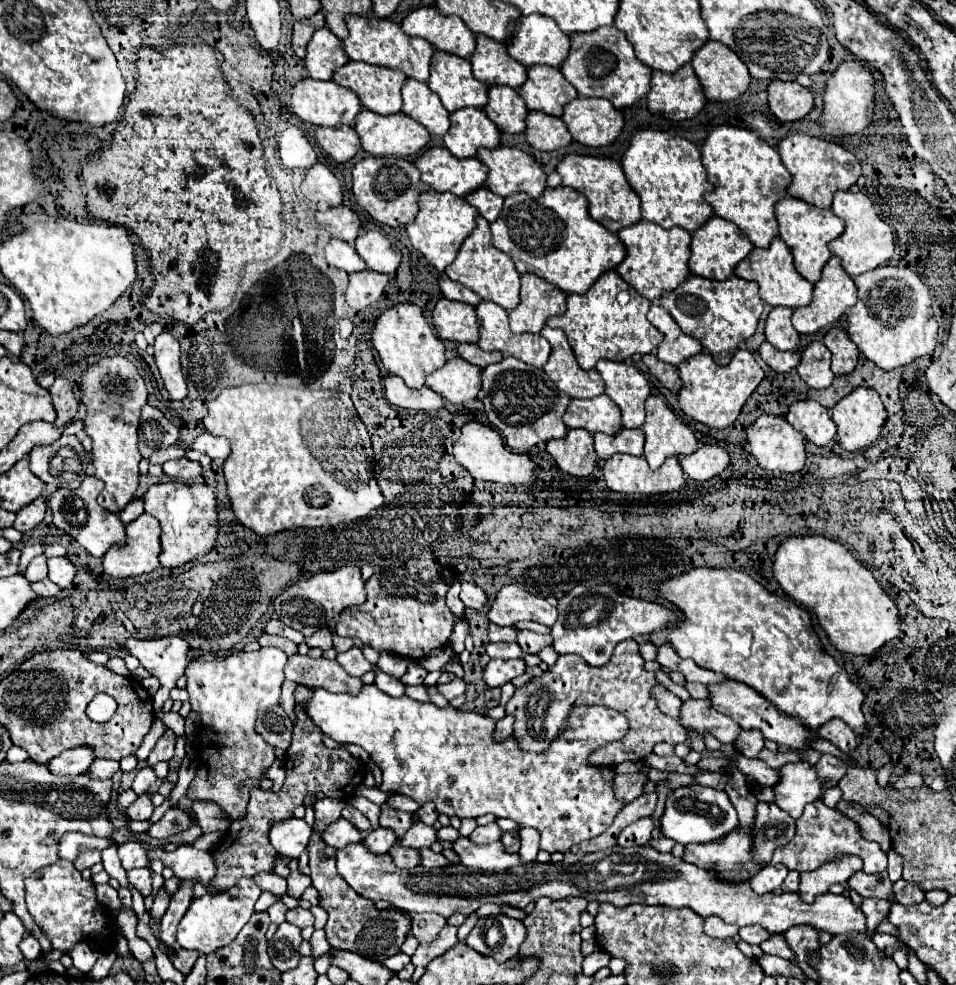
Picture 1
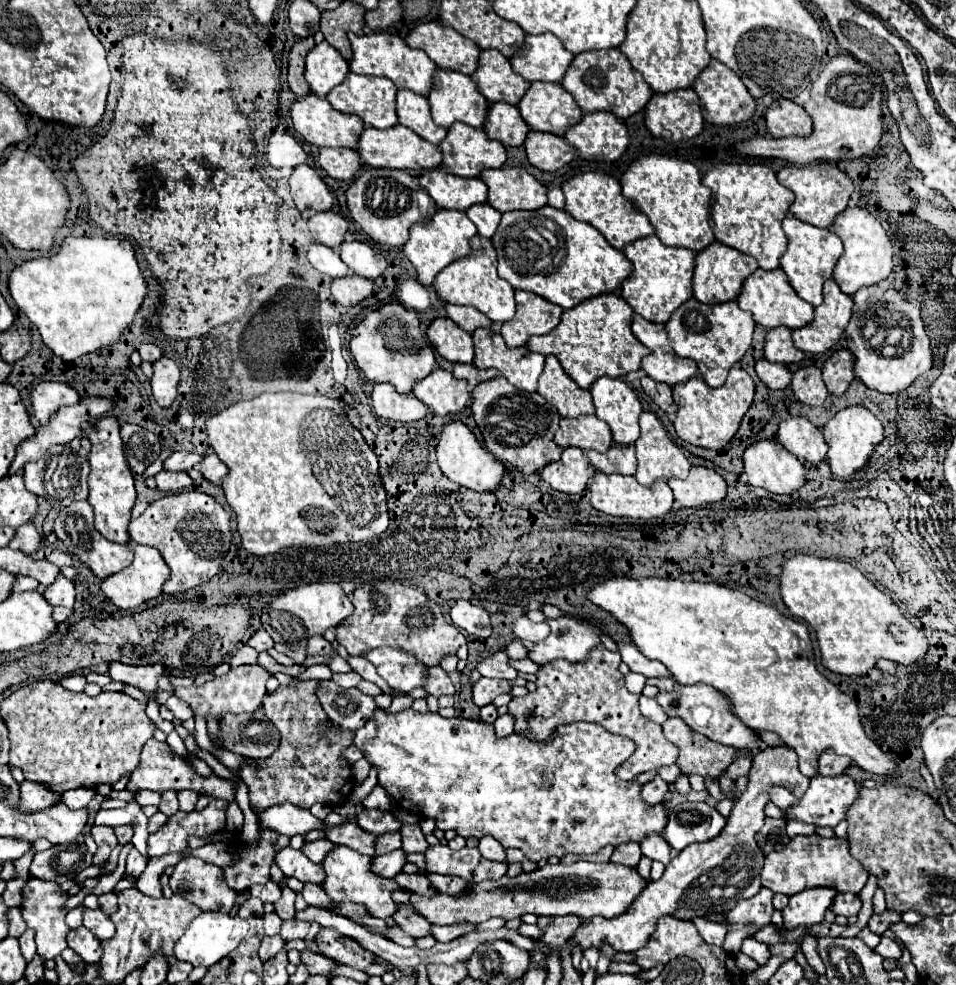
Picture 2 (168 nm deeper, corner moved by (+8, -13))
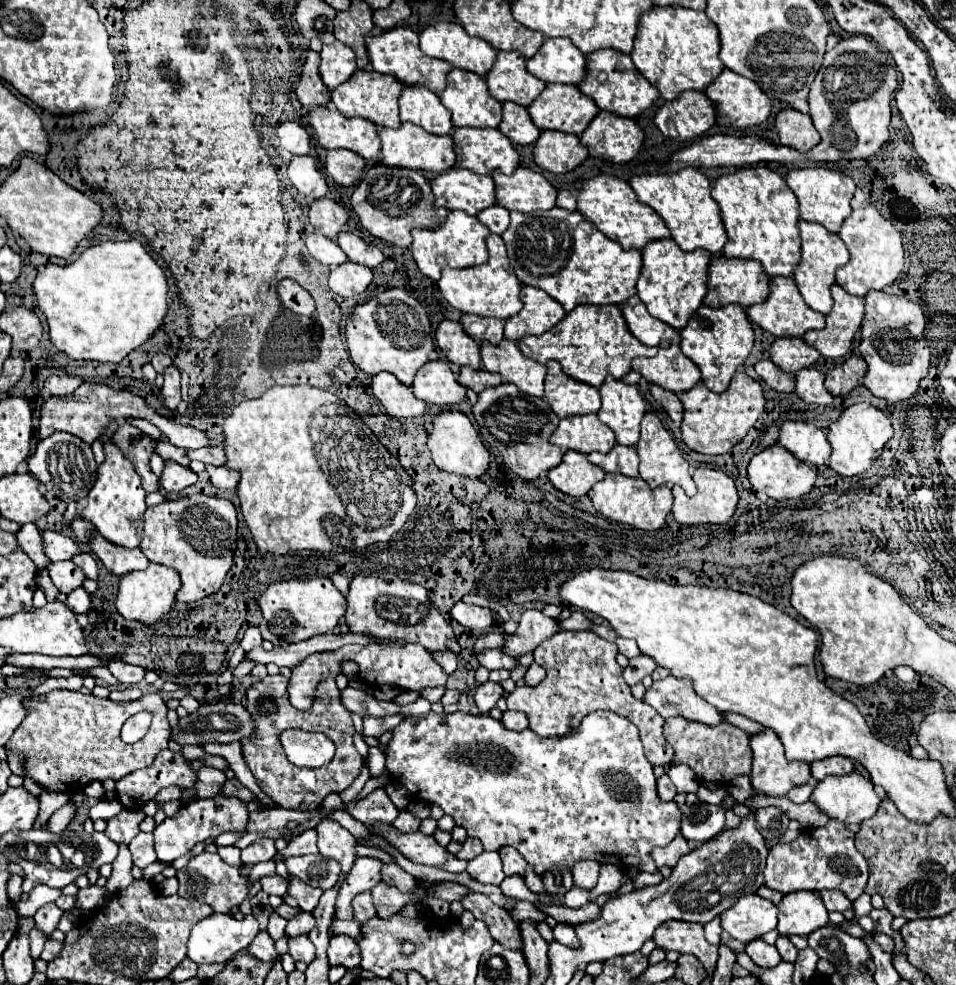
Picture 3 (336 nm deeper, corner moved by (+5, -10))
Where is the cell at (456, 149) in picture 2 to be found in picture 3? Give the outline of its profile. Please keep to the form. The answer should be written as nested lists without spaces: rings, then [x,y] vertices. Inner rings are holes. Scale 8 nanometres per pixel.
[[[464,129],[452,133],[456,167],[470,169],[478,175],[500,169],[510,175],[518,167],[518,153],[514,145],[498,129]]]

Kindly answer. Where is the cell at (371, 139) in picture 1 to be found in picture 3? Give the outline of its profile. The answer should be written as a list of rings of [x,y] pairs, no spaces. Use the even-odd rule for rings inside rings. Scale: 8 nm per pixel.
[[[402,123],[398,129],[378,127],[378,137],[382,143],[380,163],[384,163],[388,167],[424,169],[424,171],[432,171],[432,173],[444,173],[444,171],[454,167],[456,155],[452,149],[452,137],[450,135],[438,137],[438,135],[426,133],[422,127],[418,127],[414,123]]]

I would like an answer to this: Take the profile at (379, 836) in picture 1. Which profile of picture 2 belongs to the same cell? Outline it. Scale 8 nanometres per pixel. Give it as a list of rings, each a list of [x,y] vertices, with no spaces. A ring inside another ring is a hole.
[[[387,832],[377,836],[377,854],[387,854],[401,848],[401,832]]]

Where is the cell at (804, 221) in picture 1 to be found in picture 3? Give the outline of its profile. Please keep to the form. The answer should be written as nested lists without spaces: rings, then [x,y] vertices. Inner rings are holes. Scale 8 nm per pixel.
[[[800,221],[800,237],[802,237],[802,257],[794,269],[794,281],[804,297],[804,301],[820,313],[828,313],[832,309],[832,295],[830,295],[830,285],[834,283],[834,271],[848,263],[850,253],[846,249],[846,245],[842,243],[842,239],[836,233],[830,233],[826,227],[818,225],[818,223],[808,223],[808,221]]]

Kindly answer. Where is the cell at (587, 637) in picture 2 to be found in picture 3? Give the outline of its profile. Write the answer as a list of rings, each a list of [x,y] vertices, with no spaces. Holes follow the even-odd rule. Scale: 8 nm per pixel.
[[[528,609],[524,611],[516,635],[508,637],[502,651],[506,651],[512,657],[522,657],[526,653],[534,653],[534,649],[550,639],[550,635],[556,635],[560,631],[558,619],[546,617],[542,611]]]

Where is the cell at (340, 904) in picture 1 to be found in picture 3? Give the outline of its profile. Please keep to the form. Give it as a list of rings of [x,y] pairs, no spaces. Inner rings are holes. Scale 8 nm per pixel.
[[[330,937],[328,947],[328,961],[330,965],[344,965],[344,967],[358,967],[362,957],[358,951],[358,943],[346,937]]]

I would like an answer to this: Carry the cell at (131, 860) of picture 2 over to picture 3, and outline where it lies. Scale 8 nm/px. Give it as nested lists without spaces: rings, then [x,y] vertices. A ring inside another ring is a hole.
[[[138,833],[132,841],[130,841],[130,853],[132,853],[132,861],[136,867],[144,869],[150,863],[156,861],[156,853],[152,847],[152,833]]]

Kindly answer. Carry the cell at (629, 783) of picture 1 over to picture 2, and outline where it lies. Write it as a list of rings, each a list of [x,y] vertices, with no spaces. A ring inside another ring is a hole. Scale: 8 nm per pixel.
[[[657,776],[655,780],[651,780],[651,782],[647,782],[643,786],[641,794],[645,796],[645,802],[647,804],[659,804],[659,802],[663,802],[663,796],[665,796],[667,790],[669,790],[669,784],[663,778]]]

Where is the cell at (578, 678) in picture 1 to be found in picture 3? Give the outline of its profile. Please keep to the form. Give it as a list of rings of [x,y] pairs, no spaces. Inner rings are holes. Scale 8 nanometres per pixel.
[[[560,631],[558,635],[544,641],[538,651],[534,651],[534,661],[546,669],[546,679],[536,687],[516,687],[506,697],[508,709],[526,713],[530,721],[528,727],[542,737],[566,735],[576,729],[588,713],[598,709],[614,711],[638,727],[650,765],[666,767],[674,759],[674,749],[662,735],[664,719],[650,705],[634,699],[622,677],[622,667],[616,663],[616,655],[618,647],[592,631]]]

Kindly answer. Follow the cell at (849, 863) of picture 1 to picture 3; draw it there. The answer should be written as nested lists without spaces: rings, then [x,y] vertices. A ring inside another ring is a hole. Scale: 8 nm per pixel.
[[[794,891],[778,903],[778,909],[780,935],[806,937],[828,923],[828,911],[822,907],[822,897],[816,891]]]

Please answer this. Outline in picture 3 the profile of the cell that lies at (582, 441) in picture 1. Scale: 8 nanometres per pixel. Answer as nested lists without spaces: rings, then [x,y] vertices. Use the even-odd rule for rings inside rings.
[[[568,451],[562,463],[548,471],[548,479],[552,481],[552,485],[562,493],[574,497],[586,495],[592,489],[592,485],[604,477],[606,473],[600,467],[594,467],[586,459],[586,455],[578,451]]]

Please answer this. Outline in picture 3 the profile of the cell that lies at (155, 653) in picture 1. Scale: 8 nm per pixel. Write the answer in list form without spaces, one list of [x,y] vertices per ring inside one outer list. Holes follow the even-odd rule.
[[[112,659],[108,663],[108,669],[110,673],[122,683],[122,685],[136,685],[140,681],[144,681],[144,675],[146,675],[146,669],[144,667],[136,667],[136,665],[128,665],[120,659]]]

